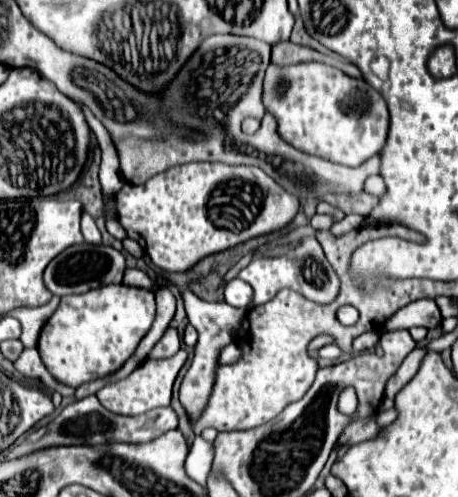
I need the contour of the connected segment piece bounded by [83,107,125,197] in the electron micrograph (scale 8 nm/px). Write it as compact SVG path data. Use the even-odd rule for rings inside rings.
M83 107L83 111L87 113L87 123L91 127L91 131L95 133L97 141L99 141L99 149L101 149L101 169L99 169L99 179L101 179L101 187L105 189L107 197L113 197L121 187L123 187L123 179L121 179L121 171L119 171L119 157L115 147L111 145L111 137L107 133L107 129L103 129L103 123L87 109Z

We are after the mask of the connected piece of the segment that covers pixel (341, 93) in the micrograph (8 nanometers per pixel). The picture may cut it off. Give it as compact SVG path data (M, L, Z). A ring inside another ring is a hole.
M317 61L293 63L293 65L285 65L285 67L269 63L265 79L263 79L263 105L265 105L265 111L275 117L277 133L281 135L283 141L287 141L291 147L295 147L303 153L311 153L315 157L323 157L323 159L339 163L339 165L359 167L369 157L381 153L385 147L385 141L387 141L389 111L387 111L387 103L379 95L379 91L375 91L365 79L349 77L341 69L317 63ZM279 81L289 83L289 91L283 97L279 97L275 93Z

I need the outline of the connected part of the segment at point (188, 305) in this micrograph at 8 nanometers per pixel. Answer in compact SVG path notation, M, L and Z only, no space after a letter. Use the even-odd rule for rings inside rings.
M183 289L183 301L185 301L185 311L189 317L189 323L197 329L199 333L199 341L195 345L195 357L193 363L189 367L189 371L183 377L183 383L179 387L179 401L189 417L189 423L195 425L197 419L201 417L203 409L207 407L207 397L211 397L211 389L215 385L215 369L219 367L219 353L225 345L235 341L237 329L241 325L241 319L245 317L243 309L235 309L227 303L207 303L201 301L193 291Z

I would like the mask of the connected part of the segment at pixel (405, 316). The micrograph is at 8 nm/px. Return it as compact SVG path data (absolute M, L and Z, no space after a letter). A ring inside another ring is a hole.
M419 299L403 309L399 313L393 313L391 319L381 327L383 331L397 331L397 329L411 329L411 327L425 327L435 329L441 325L441 313L433 299Z

